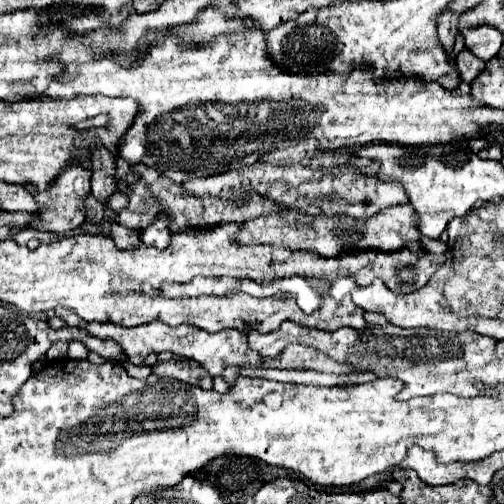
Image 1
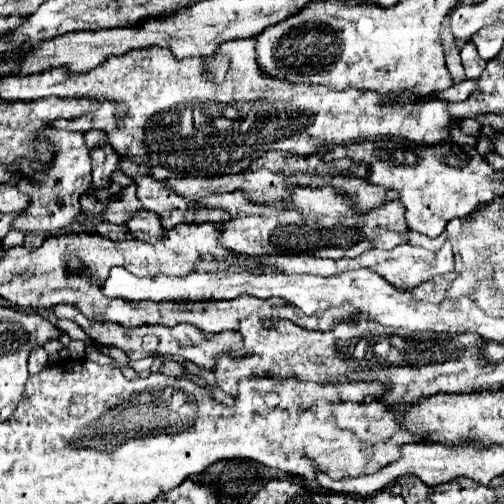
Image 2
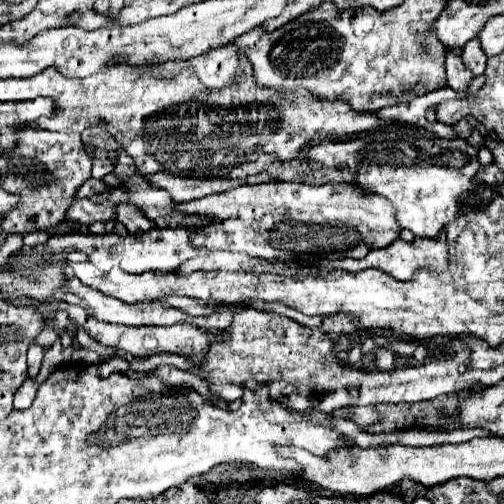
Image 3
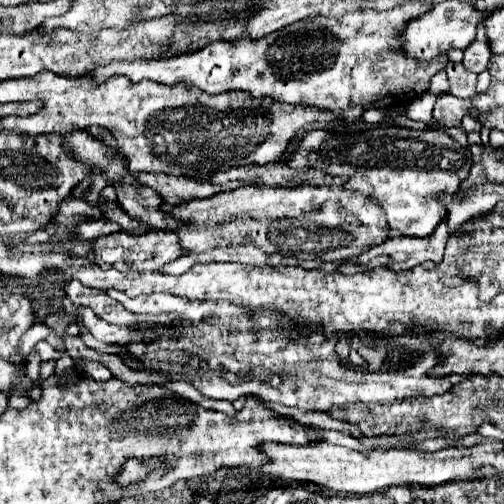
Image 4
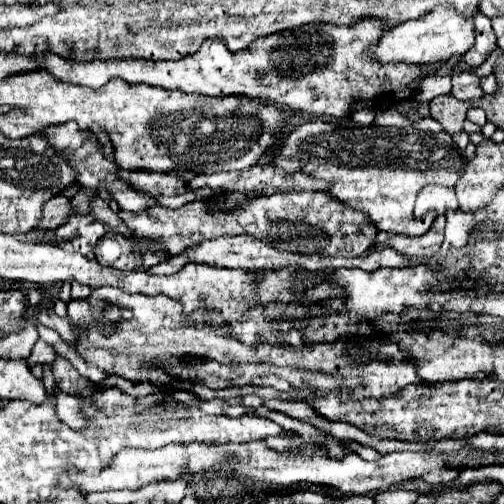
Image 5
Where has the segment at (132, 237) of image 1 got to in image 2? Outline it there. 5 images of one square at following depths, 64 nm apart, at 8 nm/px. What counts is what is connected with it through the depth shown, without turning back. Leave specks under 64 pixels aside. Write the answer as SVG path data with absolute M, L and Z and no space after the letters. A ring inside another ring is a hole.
M100 222L98 226L96 226L96 232L100 232L102 236L108 236L108 238L112 238L112 240L128 240L128 238L132 238L130 236L130 232L128 232L128 228L122 224L122 226L116 226L116 224L108 224L108 222Z

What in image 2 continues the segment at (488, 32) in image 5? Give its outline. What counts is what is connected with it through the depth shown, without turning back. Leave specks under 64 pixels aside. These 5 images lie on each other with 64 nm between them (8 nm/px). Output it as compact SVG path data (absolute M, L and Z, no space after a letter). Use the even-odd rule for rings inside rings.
M466 42L464 48L460 50L460 58L462 58L462 66L466 70L466 78L478 78L486 66L486 60L480 58L476 46L472 42Z

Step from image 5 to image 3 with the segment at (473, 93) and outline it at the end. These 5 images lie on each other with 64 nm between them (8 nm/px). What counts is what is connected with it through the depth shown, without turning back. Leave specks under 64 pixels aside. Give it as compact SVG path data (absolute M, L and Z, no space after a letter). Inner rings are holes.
M452 52L446 54L446 78L448 78L448 86L456 92L466 92L472 84L472 74L464 68L462 60L458 56L454 56Z

